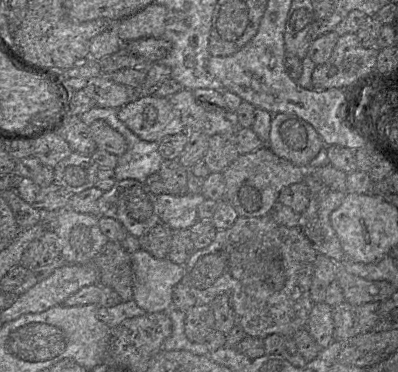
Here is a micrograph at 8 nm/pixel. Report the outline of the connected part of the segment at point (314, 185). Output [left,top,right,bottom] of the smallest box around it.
[297,169,346,264]

